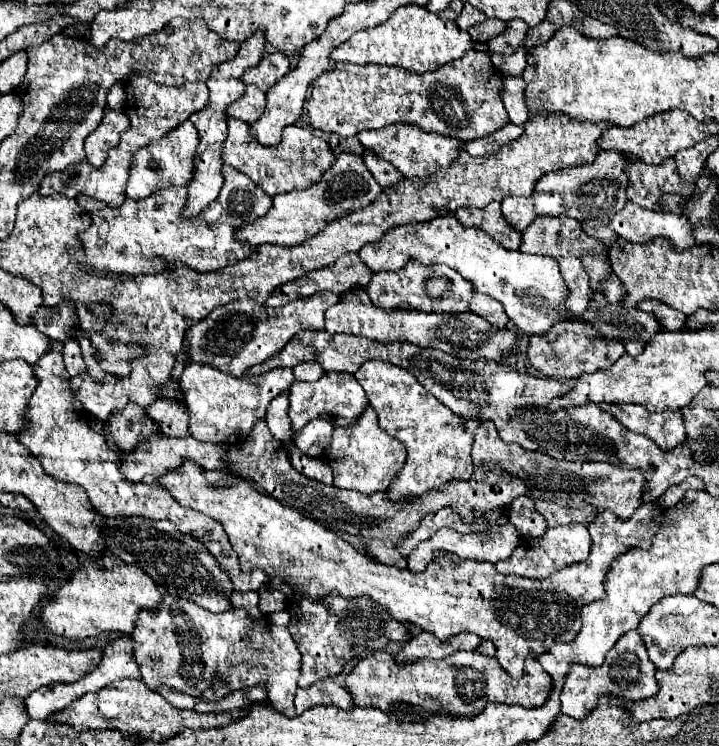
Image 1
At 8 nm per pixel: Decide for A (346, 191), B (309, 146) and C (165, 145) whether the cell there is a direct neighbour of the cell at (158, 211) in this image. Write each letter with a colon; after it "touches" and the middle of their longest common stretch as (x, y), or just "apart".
A: touches (250, 221)
B: touches (249, 178)
C: touches (156, 191)

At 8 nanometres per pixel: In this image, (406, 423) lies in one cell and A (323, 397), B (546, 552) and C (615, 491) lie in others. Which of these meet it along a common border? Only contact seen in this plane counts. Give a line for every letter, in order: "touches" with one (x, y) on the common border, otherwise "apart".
A: touches (362, 388)
B: apart
C: touches (472, 443)

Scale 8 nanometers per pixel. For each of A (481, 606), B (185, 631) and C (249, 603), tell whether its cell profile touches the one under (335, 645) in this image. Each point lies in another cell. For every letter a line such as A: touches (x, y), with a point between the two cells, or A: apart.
A: touches (355, 597)
B: touches (299, 653)
C: apart

